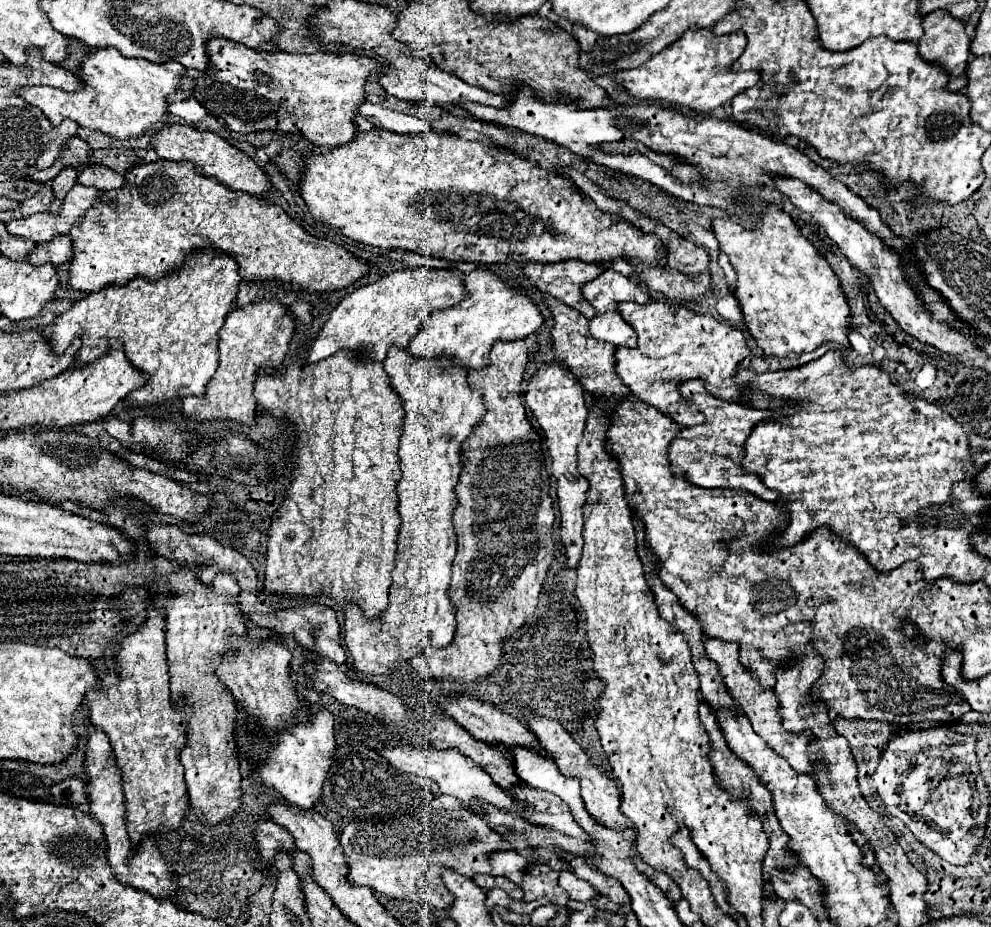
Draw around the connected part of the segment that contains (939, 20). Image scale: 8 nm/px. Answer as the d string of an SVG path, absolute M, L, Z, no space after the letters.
M930 12L922 18L922 28L924 28L924 36L918 40L918 52L920 56L930 62L936 64L940 68L946 70L948 74L948 90L950 92L958 92L966 86L966 76L964 76L964 68L968 66L970 60L970 38L964 32L964 24L952 16L948 16L946 12Z

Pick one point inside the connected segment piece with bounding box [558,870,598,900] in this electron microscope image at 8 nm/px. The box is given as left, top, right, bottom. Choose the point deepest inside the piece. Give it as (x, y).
(578, 889)

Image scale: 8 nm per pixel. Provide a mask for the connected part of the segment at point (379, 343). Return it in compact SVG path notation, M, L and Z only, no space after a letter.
M416 268L392 272L374 284L362 286L348 294L328 316L316 340L308 348L306 362L320 362L342 348L366 352L372 362L384 362L392 346L408 348L410 338L418 332L420 324L434 312L448 308L464 298L464 284L460 272L438 268Z

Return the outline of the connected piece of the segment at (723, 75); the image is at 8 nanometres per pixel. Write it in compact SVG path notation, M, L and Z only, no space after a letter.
M690 28L680 40L670 44L664 52L652 56L644 66L634 70L620 70L614 74L614 80L624 86L638 100L654 100L682 110L692 110L706 114L736 94L758 84L758 72L732 72L730 66L742 54L746 46L746 36L742 32L714 36L706 28Z

